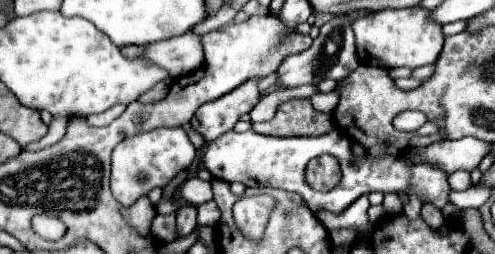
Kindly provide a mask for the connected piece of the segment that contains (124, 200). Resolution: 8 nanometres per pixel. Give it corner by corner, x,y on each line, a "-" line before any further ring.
182,127
154,129
124,139
112,153
112,193
122,207
130,207
138,201
138,197
146,195
154,187
166,187
182,169
190,167
194,157
196,149

